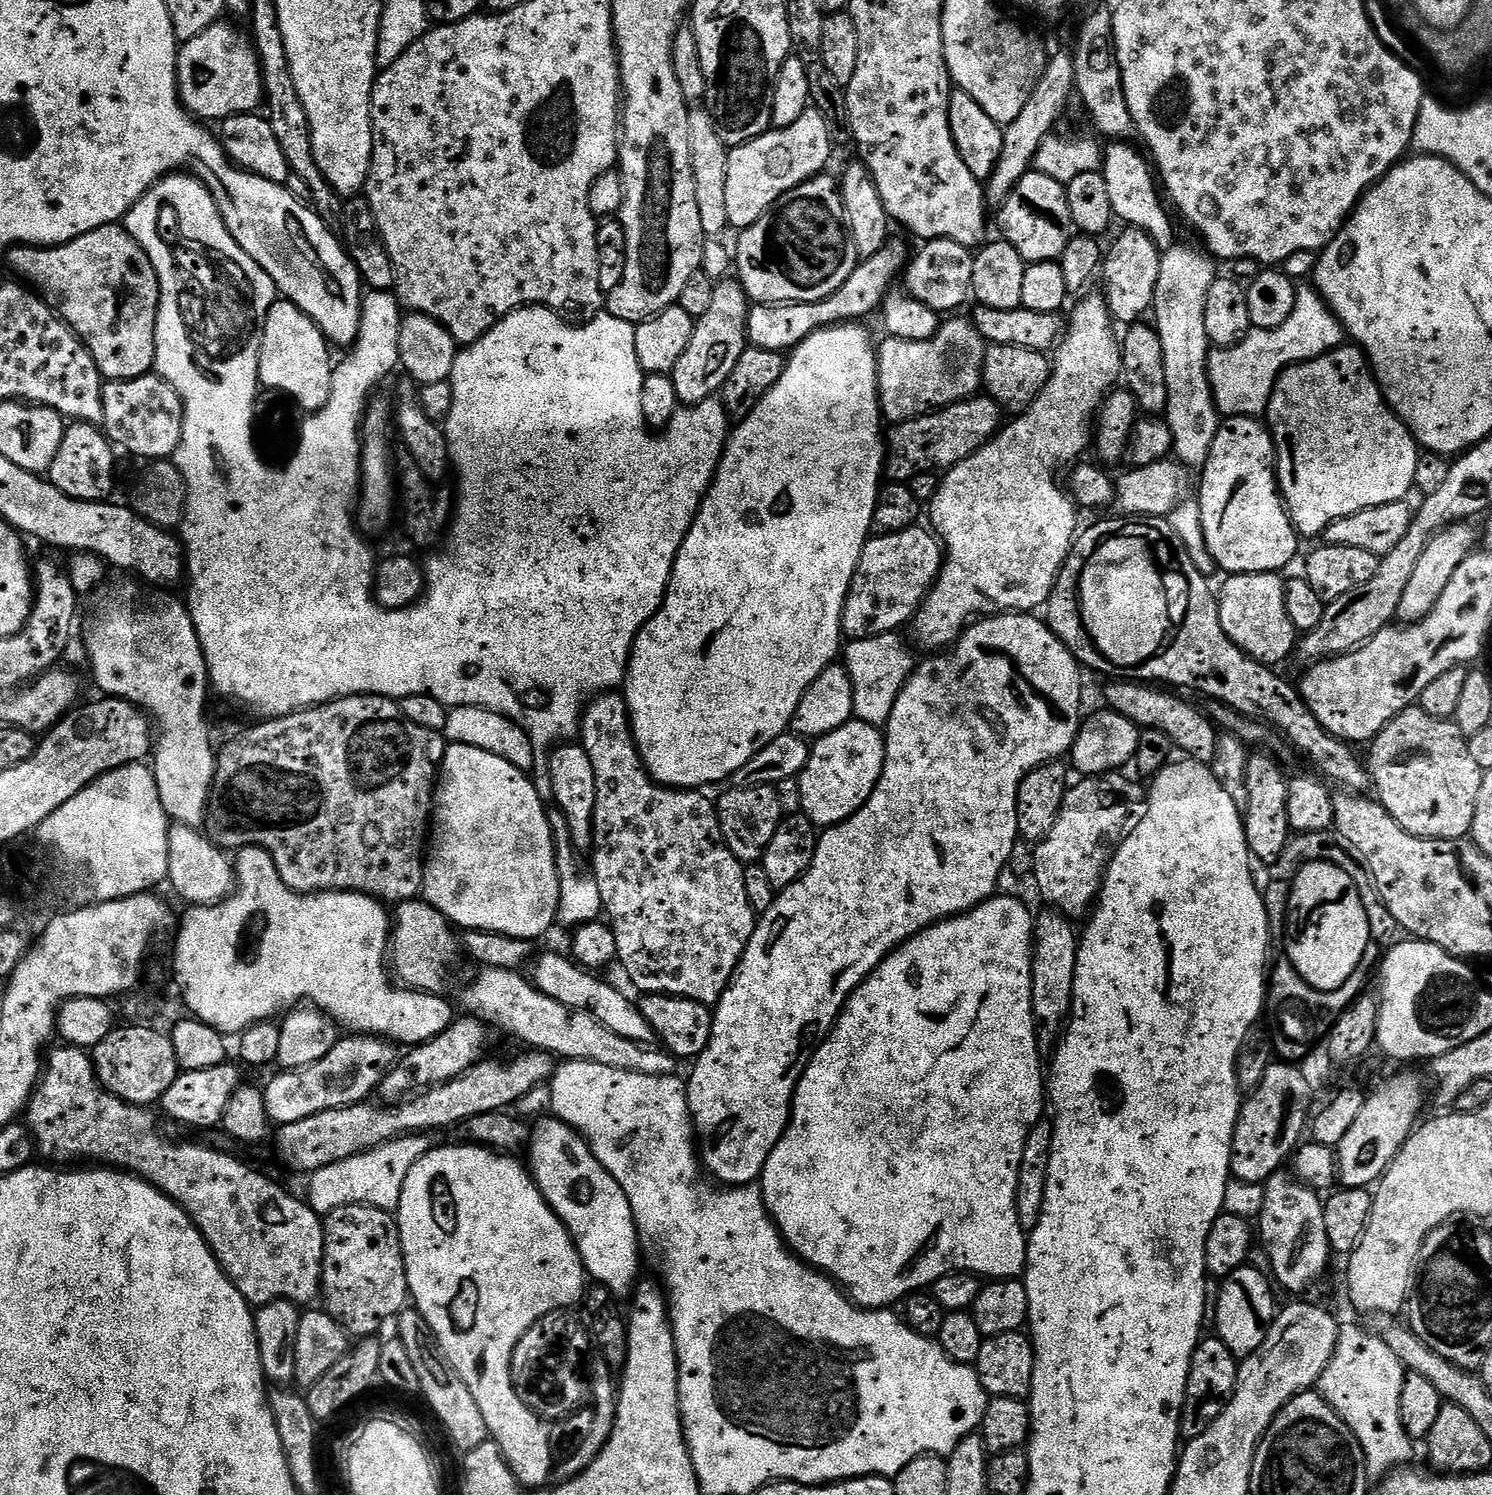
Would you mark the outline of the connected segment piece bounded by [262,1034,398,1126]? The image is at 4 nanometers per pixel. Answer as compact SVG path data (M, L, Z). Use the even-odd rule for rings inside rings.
M367 1034L345 1035L334 1046L334 1050L326 1054L326 1058L318 1058L318 1062L305 1068L277 1071L277 1076L268 1085L263 1085L264 1105L268 1111L269 1121L276 1126L290 1122L302 1122L302 1118L310 1118L310 1114L322 1114L322 1110L338 1110L346 1106L363 1104L371 1097L368 1096L371 1092L373 1095L379 1089L380 1083L384 1081L384 1075L392 1069L397 1059L398 1048L393 1041Z

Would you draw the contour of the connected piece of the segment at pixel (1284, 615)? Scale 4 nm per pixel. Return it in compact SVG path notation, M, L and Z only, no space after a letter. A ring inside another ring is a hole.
M1238 572L1218 588L1220 617L1229 636L1255 660L1276 666L1298 644L1298 633L1286 604L1286 580L1280 572Z

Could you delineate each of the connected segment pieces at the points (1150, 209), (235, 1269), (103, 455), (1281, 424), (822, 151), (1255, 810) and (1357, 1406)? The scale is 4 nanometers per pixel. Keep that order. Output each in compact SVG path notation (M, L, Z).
M1115 141L1107 146L1102 158L1102 171L1106 178L1106 186L1109 187L1113 215L1117 219L1122 218L1123 223L1131 227L1144 230L1162 252L1168 251L1176 243L1174 226L1160 202L1160 188L1147 157L1144 158L1132 147L1134 145L1125 141Z
M53 1047L53 1052L47 1053L39 1083L26 1107L26 1127L32 1133L35 1151L48 1159L45 1161L56 1166L91 1162L96 1166L131 1172L133 1176L153 1184L158 1191L165 1192L192 1219L196 1229L204 1235L208 1249L216 1256L225 1274L232 1279L232 1285L253 1306L275 1300L290 1300L297 1306L308 1306L304 1304L321 1295L324 1279L324 1221L321 1213L315 1212L307 1199L300 1197L299 1200L291 1196L282 1185L255 1172L250 1165L235 1160L228 1152L167 1136L159 1128L161 1117L156 1117L151 1107L128 1104L102 1087L92 1057L85 1049L59 1047Z
M72 422L64 429L62 446L46 473L47 479L62 494L75 500L107 501L116 484L116 456L114 445L95 424Z
M1341 346L1333 352L1327 352L1324 356L1319 356L1313 360L1304 360L1300 364L1294 364L1291 368L1286 368L1282 375L1276 380L1276 385L1272 391L1272 397L1268 403L1266 413L1270 421L1272 438L1276 441L1276 480L1280 484L1280 494L1284 498L1288 510L1288 517L1291 518L1293 526L1301 537L1316 536L1323 537L1325 530L1338 518L1346 518L1350 514L1358 514L1358 510L1366 510L1374 506L1386 506L1390 502L1398 502L1407 497L1408 491L1413 491L1416 483L1416 471L1422 452L1412 436L1412 431L1404 425L1404 421L1393 412L1384 398L1384 393L1376 382L1370 361L1359 347Z
M809 106L794 122L785 128L772 128L750 142L733 147L726 162L726 218L733 229L749 228L758 218L762 218L783 198L802 182L821 175L832 156L832 132L828 129L828 120L819 107Z
M1256 750L1248 757L1248 770L1246 772L1246 790L1248 791L1248 803L1243 805L1242 815L1244 818L1244 833L1248 850L1257 861L1260 860L1265 866L1271 866L1278 862L1278 854L1286 850L1286 842L1290 838L1290 829L1288 826L1288 815L1286 814L1286 794L1288 793L1289 773L1284 773L1284 768L1278 761L1272 760L1268 752Z
M1340 1324L1338 1342L1326 1370L1322 1370L1318 1391L1350 1426L1368 1463L1368 1475L1383 1478L1397 1466L1409 1463L1414 1441L1402 1426L1402 1382L1406 1369L1380 1334L1367 1332L1360 1324Z

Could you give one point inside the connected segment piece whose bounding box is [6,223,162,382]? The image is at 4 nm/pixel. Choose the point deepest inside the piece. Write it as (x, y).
(103, 284)

